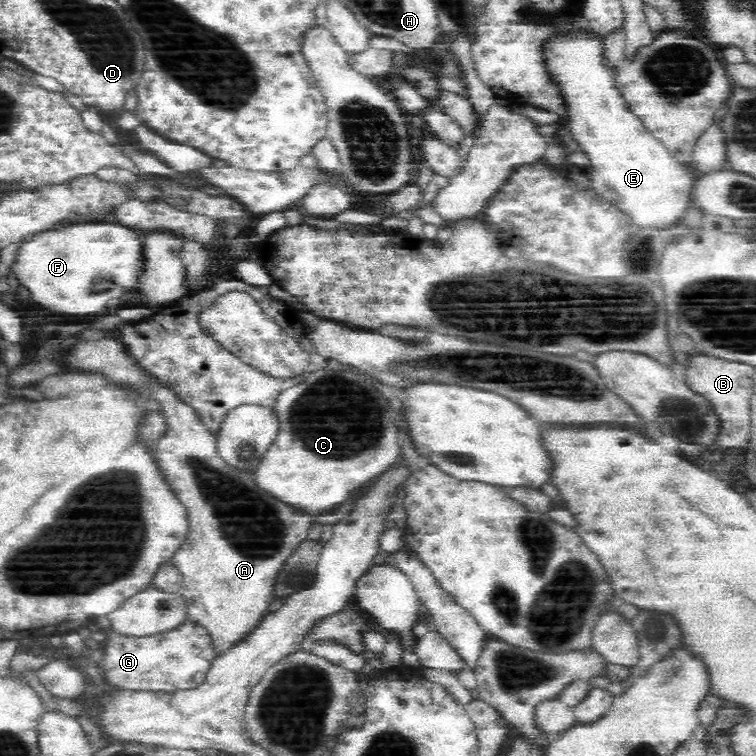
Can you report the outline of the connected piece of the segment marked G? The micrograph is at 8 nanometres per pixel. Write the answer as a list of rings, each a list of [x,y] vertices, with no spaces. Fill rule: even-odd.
[[[189,620],[168,635],[136,639],[107,632],[104,659],[99,664],[105,672],[104,682],[129,691],[173,691],[200,686],[208,668],[217,657],[204,628]]]

